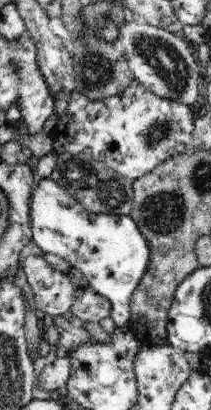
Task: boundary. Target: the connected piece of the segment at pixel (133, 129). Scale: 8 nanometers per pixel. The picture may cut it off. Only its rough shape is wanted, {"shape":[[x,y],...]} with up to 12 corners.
{"shape":[[72,91],[51,153],[142,178],[192,147],[189,104]]}

